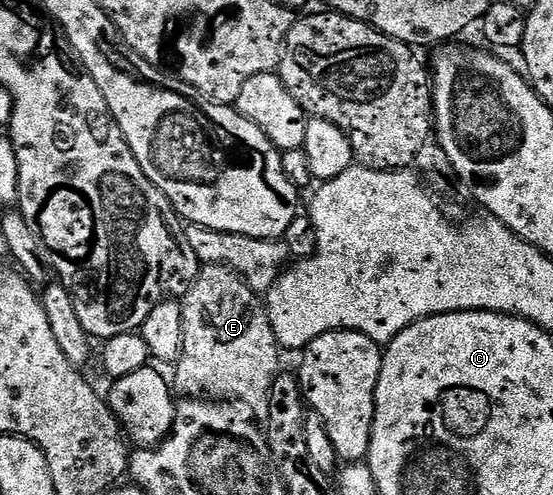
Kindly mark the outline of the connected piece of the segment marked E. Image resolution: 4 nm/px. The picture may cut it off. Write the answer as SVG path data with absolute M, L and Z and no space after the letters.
M205 265L196 278L192 289L182 299L184 308L184 346L183 355L175 368L175 391L184 398L192 400L231 400L246 405L257 419L267 419L268 398L280 366L282 347L276 341L274 328L270 326L270 316L265 299L244 281L243 275L229 266Z

